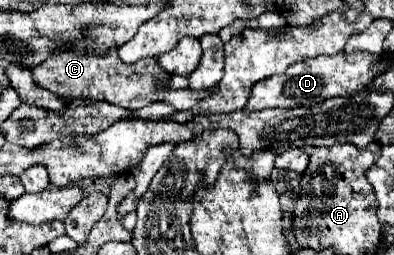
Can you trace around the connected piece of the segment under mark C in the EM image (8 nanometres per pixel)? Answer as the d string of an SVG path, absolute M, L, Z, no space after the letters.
M57 44L47 56L45 62L37 66L29 66L33 72L33 80L41 84L41 88L51 90L55 94L71 98L89 98L89 100L105 100L109 104L127 108L127 110L139 110L147 106L149 102L163 100L175 106L177 110L189 110L197 100L203 100L205 96L211 96L211 90L197 92L197 90L157 90L155 80L167 80L167 74L157 66L155 58L141 58L135 64L125 64L117 56L117 48L109 48L105 54L87 52L87 48L75 46L61 46Z

